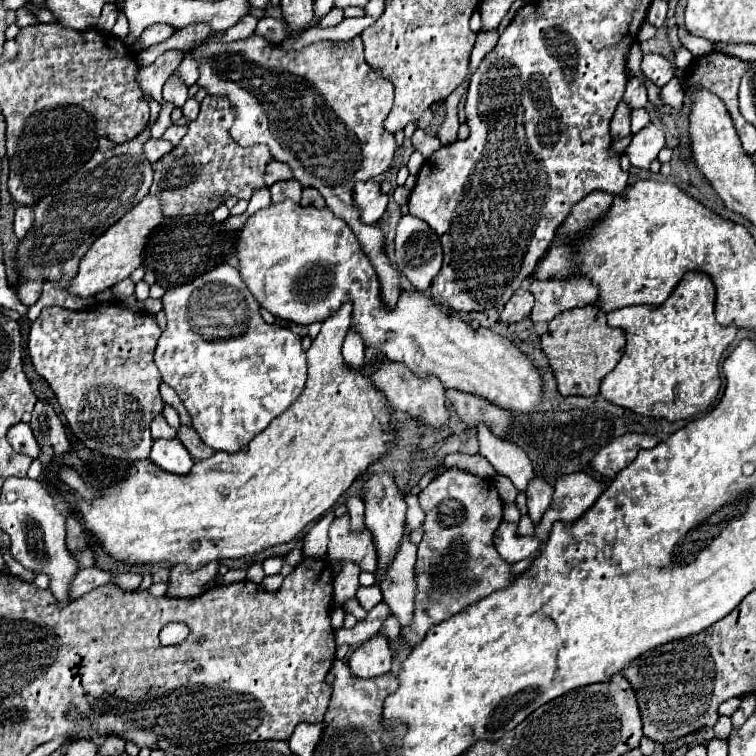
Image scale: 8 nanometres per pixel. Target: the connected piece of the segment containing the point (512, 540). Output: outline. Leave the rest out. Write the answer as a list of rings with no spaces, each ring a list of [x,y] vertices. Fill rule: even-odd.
[[[503,522],[497,528],[493,542],[495,542],[497,552],[501,552],[501,556],[509,564],[515,564],[523,558],[529,558],[541,546],[541,542],[535,536],[519,536],[517,524],[511,524],[511,522]]]

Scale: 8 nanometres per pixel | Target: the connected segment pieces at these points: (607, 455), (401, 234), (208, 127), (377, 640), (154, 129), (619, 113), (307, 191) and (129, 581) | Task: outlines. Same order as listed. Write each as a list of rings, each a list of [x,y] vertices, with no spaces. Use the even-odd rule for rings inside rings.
[[[623,434],[593,458],[593,468],[607,478],[615,478],[615,474],[619,474],[637,458],[639,450],[653,448],[657,442],[657,436],[651,434]]]
[[[411,214],[403,216],[397,224],[397,236],[395,236],[395,264],[397,264],[397,268],[407,276],[407,280],[419,292],[427,292],[431,286],[431,280],[441,270],[441,262],[443,262],[443,250],[441,250],[439,236],[423,220],[419,220]]]
[[[207,96],[201,104],[197,120],[189,124],[189,132],[181,140],[181,144],[153,164],[155,180],[151,194],[157,194],[163,200],[165,216],[207,214],[221,206],[229,196],[249,200],[253,190],[265,186],[263,174],[267,162],[271,160],[271,152],[265,144],[241,148],[229,136],[233,120],[235,112],[231,110],[229,100]]]
[[[377,634],[371,640],[367,640],[363,646],[355,648],[349,658],[351,674],[357,678],[375,678],[391,668],[391,650],[387,644],[387,638]]]
[[[167,102],[161,109],[157,121],[149,127],[151,138],[160,138],[165,130],[172,124],[171,113],[175,105]]]
[[[625,100],[619,102],[617,110],[615,110],[615,116],[611,120],[611,134],[613,134],[613,140],[619,140],[619,138],[625,138],[631,134],[631,108],[629,104],[625,104]]]
[[[303,188],[303,198],[301,198],[303,206],[315,206],[315,208],[325,208],[325,200],[323,196],[315,190],[315,188]]]
[[[115,572],[113,574],[113,584],[121,590],[135,590],[141,582],[141,574],[135,572]]]

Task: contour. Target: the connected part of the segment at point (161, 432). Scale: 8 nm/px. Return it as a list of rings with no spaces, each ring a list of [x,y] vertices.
[[[155,416],[153,424],[151,424],[151,436],[153,440],[159,440],[159,438],[165,438],[165,440],[171,440],[171,438],[177,438],[177,430],[173,430],[163,416]]]

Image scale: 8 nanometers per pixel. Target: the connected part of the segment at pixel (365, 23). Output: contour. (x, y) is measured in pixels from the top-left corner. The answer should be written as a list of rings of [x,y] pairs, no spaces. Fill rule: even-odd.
[[[369,16],[345,18],[341,24],[337,24],[333,28],[321,28],[321,30],[325,30],[325,40],[353,40],[371,24],[373,24],[373,18],[369,18]]]

